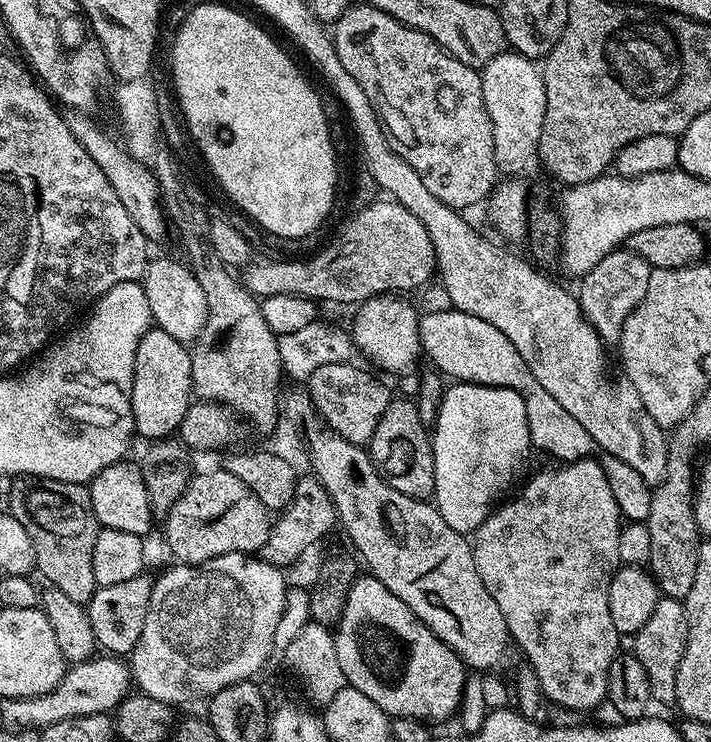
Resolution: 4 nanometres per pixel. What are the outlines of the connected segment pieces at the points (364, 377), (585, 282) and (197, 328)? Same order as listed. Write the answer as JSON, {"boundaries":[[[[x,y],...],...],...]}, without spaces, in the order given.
{"boundaries":[[[[356,362],[318,366],[318,370],[314,370],[314,374],[310,374],[306,381],[306,391],[313,398],[321,396],[324,399],[325,425],[332,431],[343,434],[346,439],[357,442],[372,439],[390,399],[387,386],[379,384],[366,369],[359,368]]],[[[617,250],[606,254],[606,258],[602,258],[602,262],[598,262],[598,266],[594,266],[594,270],[587,272],[579,281],[578,299],[582,314],[590,326],[594,326],[605,345],[612,346],[619,341],[626,318],[630,318],[638,302],[646,298],[652,270],[646,258],[638,258],[638,254],[627,250]]],[[[160,256],[149,259],[148,268],[142,281],[146,298],[150,298],[150,310],[155,327],[166,330],[170,338],[178,338],[185,346],[199,338],[200,331],[206,326],[208,308],[206,294],[199,285],[187,263],[179,264],[176,260],[167,260]]]]}

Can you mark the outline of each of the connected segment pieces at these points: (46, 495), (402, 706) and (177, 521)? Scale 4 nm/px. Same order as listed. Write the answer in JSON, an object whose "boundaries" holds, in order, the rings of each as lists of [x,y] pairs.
{"boundaries":[[[[25,476],[12,481],[8,512],[26,528],[36,551],[35,571],[41,572],[51,587],[62,590],[75,604],[87,605],[98,587],[94,578],[94,542],[98,542],[100,523],[91,510],[92,494],[83,484],[47,480],[41,476]]],[[[360,574],[352,584],[341,618],[335,625],[334,635],[339,665],[347,680],[347,687],[362,690],[370,702],[382,706],[389,717],[405,716],[415,720],[433,722],[455,717],[463,696],[466,679],[466,665],[460,655],[446,642],[442,642],[428,627],[417,618],[414,610],[402,602],[378,578],[371,574]]],[[[217,470],[217,472],[197,471],[188,481],[188,489],[167,509],[168,521],[164,524],[164,540],[168,548],[182,564],[201,564],[210,562],[222,554],[256,554],[266,546],[273,521],[270,513],[262,502],[258,502],[258,494],[242,482],[242,478],[234,478],[234,474]]]]}

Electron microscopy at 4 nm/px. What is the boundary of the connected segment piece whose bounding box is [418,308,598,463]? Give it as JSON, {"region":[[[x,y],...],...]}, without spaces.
{"region":[[[453,308],[436,310],[419,317],[419,338],[421,351],[430,358],[429,363],[445,377],[466,384],[486,387],[504,387],[514,389],[522,395],[526,408],[527,426],[531,445],[550,454],[558,462],[568,463],[589,459],[598,448],[583,425],[565,409],[533,376],[513,342],[502,330],[495,329],[490,322],[477,318],[465,311]]]}

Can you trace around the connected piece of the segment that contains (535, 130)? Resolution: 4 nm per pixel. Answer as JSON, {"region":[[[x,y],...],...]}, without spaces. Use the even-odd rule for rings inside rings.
{"region":[[[505,50],[485,64],[480,72],[482,98],[494,130],[494,162],[504,174],[520,174],[538,156],[542,122],[546,114],[546,86],[541,69],[531,59]]]}

